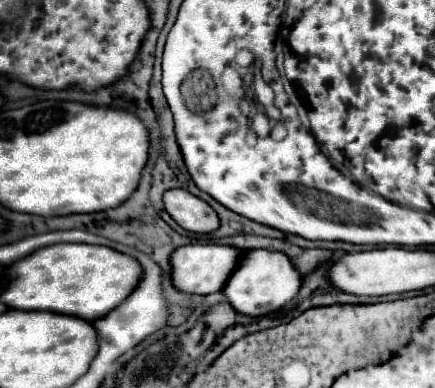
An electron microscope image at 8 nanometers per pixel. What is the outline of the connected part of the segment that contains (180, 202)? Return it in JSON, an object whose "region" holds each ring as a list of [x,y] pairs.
{"region":[[[186,188],[168,190],[164,194],[164,206],[168,214],[190,232],[208,234],[220,226],[220,218],[214,208]]]}

